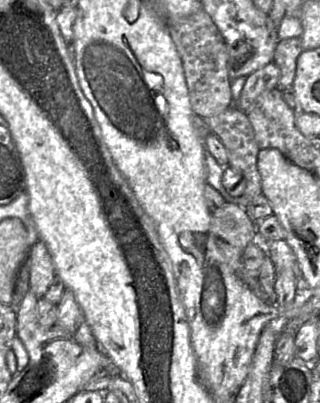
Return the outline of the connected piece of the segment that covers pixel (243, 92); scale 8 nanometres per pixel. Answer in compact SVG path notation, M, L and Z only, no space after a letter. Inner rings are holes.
M274 62L266 64L245 78L244 85L234 99L233 105L248 115L260 95L279 87L279 79L279 67Z

